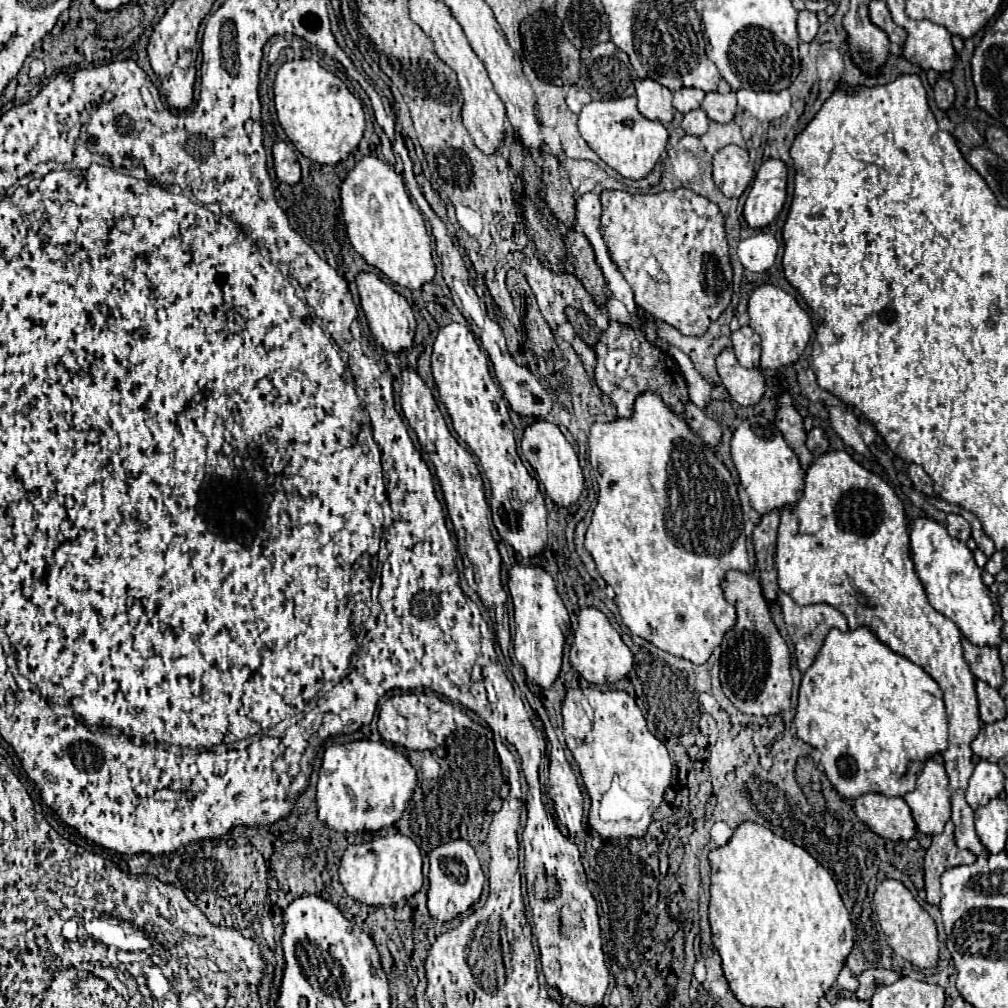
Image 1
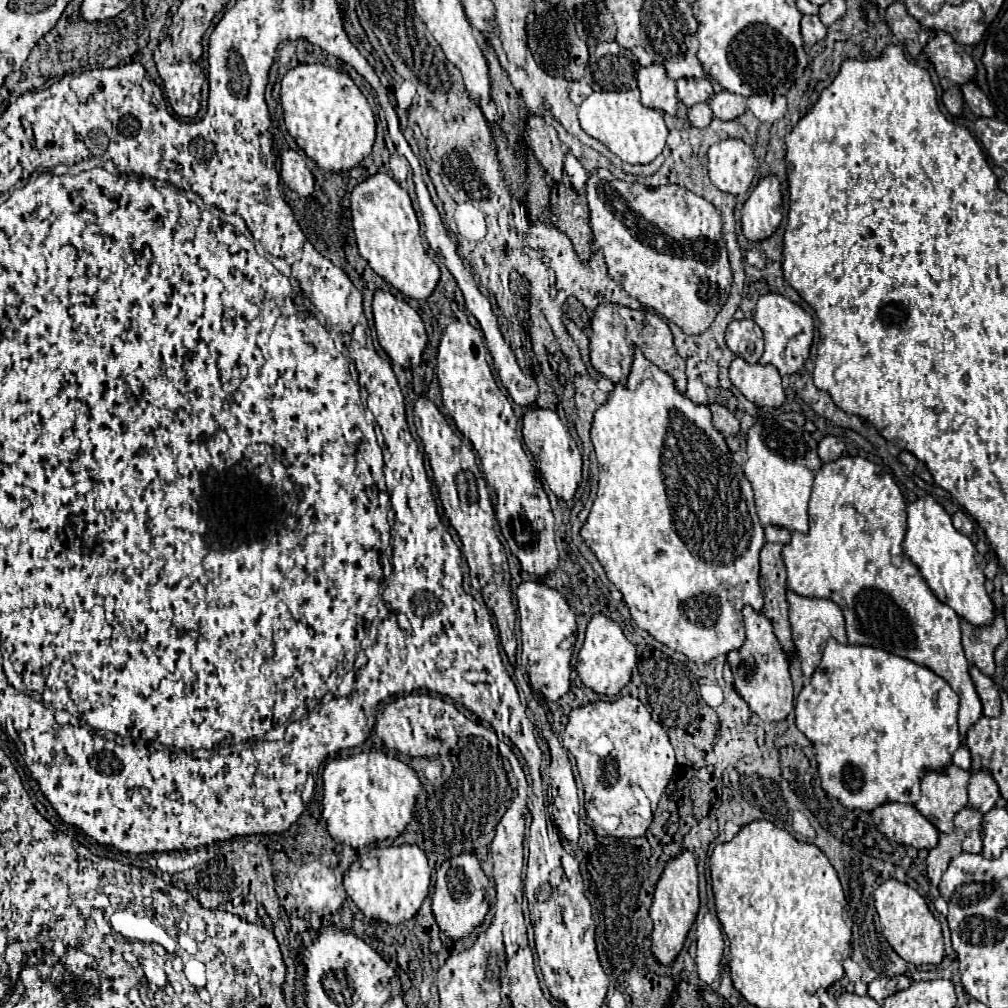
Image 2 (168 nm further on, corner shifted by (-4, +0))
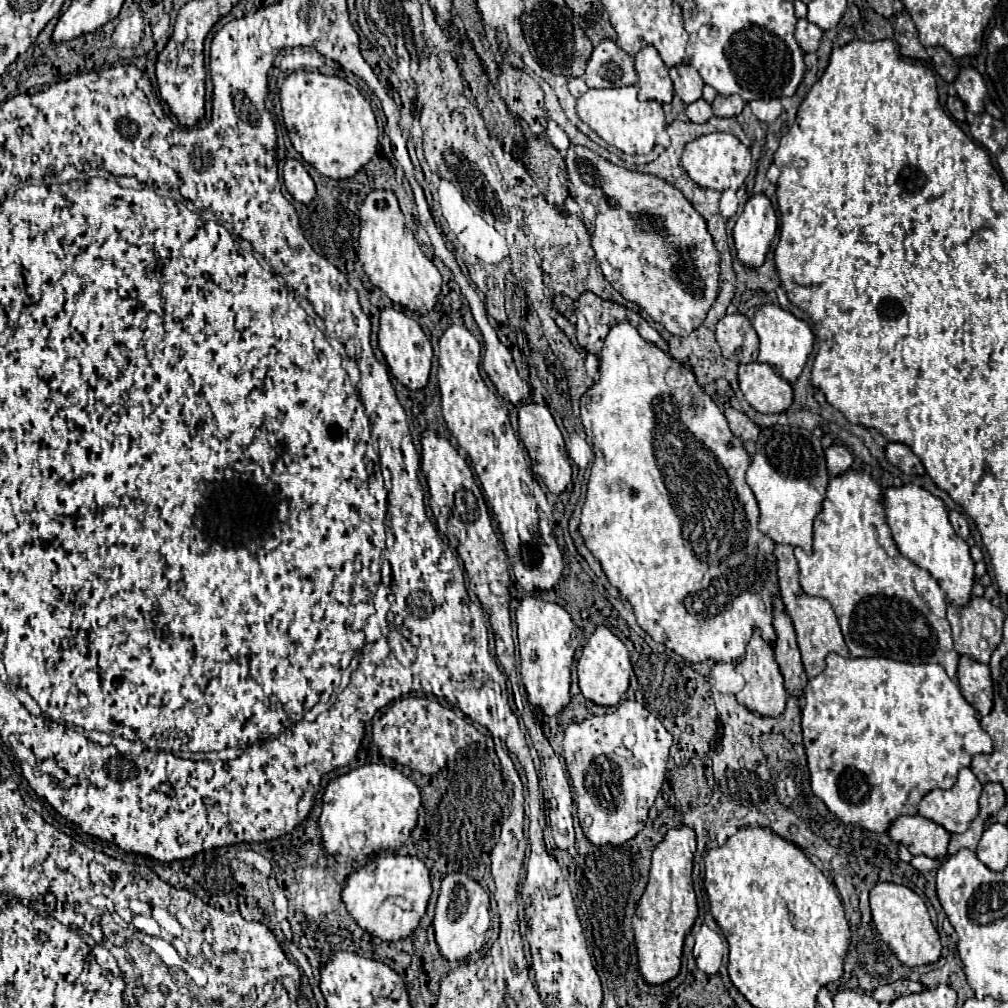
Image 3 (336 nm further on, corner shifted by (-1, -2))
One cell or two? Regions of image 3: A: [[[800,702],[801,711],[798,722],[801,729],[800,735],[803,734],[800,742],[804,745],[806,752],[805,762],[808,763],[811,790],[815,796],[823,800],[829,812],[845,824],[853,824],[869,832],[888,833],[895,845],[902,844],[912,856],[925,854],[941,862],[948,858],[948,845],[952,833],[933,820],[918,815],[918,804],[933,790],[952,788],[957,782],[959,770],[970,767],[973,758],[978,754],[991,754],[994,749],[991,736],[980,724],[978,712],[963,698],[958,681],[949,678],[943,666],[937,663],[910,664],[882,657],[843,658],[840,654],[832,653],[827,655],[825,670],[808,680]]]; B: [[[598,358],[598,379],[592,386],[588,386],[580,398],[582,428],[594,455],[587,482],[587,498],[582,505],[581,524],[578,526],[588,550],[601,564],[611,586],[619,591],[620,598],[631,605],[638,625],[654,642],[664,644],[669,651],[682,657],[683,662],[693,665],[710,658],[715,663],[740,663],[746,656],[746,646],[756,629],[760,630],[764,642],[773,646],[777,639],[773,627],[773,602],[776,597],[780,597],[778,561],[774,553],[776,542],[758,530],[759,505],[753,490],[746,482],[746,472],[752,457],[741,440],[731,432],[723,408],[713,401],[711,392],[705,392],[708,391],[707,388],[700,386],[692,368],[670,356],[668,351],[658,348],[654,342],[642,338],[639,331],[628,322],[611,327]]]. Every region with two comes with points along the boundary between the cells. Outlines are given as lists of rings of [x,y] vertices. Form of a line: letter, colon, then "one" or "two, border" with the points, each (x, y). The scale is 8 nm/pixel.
A: two, border (917, 815), (901, 815), (889, 827), (888, 832)
B: one

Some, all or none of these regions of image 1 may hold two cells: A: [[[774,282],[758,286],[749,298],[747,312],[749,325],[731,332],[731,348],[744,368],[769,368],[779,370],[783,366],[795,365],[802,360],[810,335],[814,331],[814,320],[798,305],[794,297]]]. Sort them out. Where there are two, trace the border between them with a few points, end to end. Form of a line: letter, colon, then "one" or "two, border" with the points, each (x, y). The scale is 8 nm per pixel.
A: two, border (749, 324), (760, 338), (759, 366)

